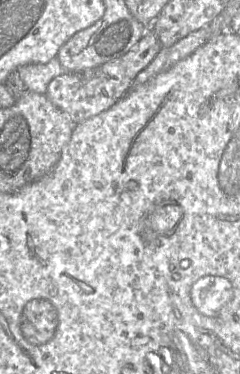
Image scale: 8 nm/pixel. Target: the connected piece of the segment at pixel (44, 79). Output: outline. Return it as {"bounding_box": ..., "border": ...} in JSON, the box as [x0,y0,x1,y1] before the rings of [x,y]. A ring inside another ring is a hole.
{"bounding_box":[17,57,68,94],"border":[[[57,57],[52,58],[47,63],[23,65],[17,71],[28,90],[39,94],[46,94],[50,81],[68,72]]]}

